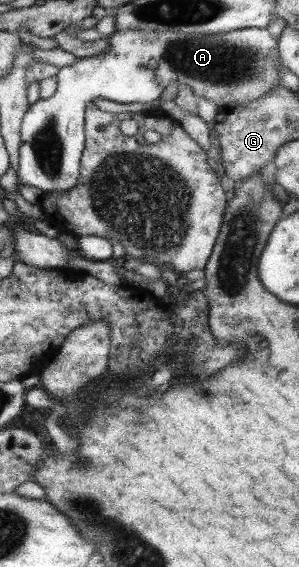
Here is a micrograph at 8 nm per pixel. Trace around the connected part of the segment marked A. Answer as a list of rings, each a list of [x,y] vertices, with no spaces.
[[[250,27],[242,30],[227,31],[227,33],[215,33],[215,35],[185,35],[183,31],[141,31],[141,29],[127,29],[127,31],[115,31],[109,36],[109,47],[95,57],[81,58],[75,61],[69,67],[59,68],[57,73],[57,89],[53,96],[47,99],[39,99],[31,104],[27,113],[23,116],[21,125],[21,147],[19,147],[19,167],[17,167],[17,191],[21,191],[21,186],[31,186],[42,189],[44,192],[61,193],[73,190],[78,185],[78,179],[81,177],[82,153],[86,147],[86,107],[93,103],[95,97],[103,97],[116,101],[117,103],[152,103],[161,97],[161,93],[166,89],[171,81],[177,81],[179,87],[187,86],[193,90],[195,95],[203,95],[204,100],[213,101],[217,105],[239,105],[239,103],[249,102],[255,98],[263,97],[269,90],[280,84],[278,69],[281,66],[281,55],[279,55],[279,45],[275,37],[266,29],[257,29]]]

